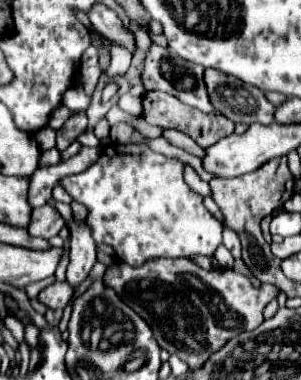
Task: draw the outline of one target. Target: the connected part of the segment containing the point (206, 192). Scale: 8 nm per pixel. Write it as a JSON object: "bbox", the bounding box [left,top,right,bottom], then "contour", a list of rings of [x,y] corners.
{"bbox":[184,164,211,197],"contour":[[[186,164],[184,169],[185,182],[194,190],[196,193],[203,197],[211,196],[211,189],[207,182],[204,182],[193,170],[192,167]]]}

